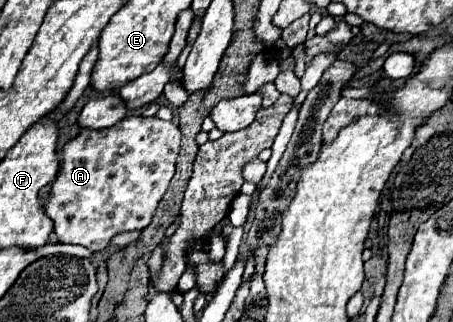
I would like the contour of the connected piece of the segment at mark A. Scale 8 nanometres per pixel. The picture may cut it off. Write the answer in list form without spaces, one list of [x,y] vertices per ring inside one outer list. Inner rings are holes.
[[[132,115],[118,121],[112,129],[80,131],[76,139],[64,145],[60,173],[52,183],[52,193],[48,193],[48,197],[44,199],[46,213],[54,219],[54,231],[58,235],[58,241],[82,245],[90,251],[102,251],[108,247],[114,235],[148,227],[160,199],[170,185],[170,179],[174,177],[178,151],[180,129],[174,123],[156,117]]]

